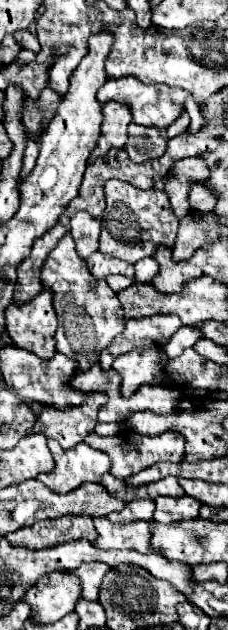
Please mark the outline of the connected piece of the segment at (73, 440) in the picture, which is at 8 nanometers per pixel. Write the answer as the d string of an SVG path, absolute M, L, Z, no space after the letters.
M88 392L88 400L80 408L44 408L30 432L40 432L46 438L58 440L64 450L74 448L92 434L98 422L98 410L106 404L106 400L106 394Z

